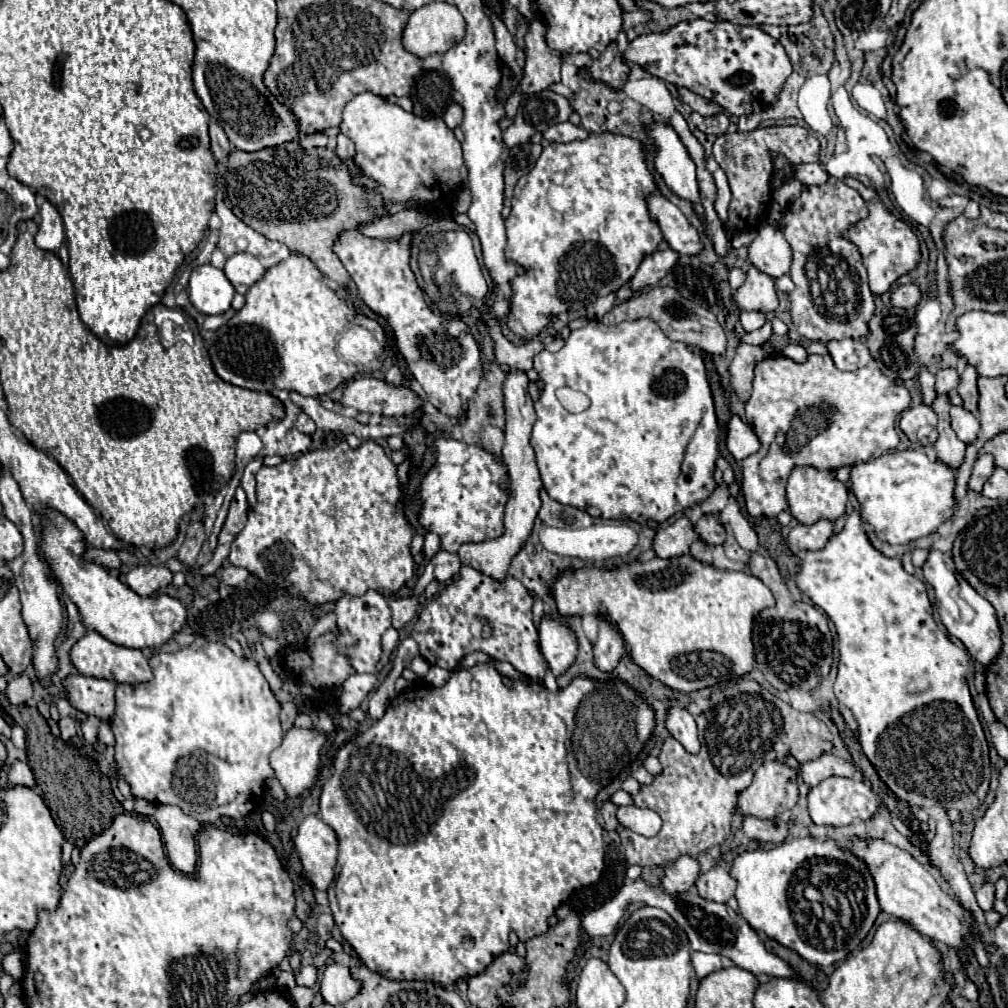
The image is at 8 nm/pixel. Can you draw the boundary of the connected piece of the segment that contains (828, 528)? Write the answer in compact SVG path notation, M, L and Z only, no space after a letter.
M819 520L811 526L797 524L789 532L787 546L793 554L799 554L803 550L817 550L817 548L825 546L825 542L831 538L831 534L833 534L833 522L827 522L827 520Z

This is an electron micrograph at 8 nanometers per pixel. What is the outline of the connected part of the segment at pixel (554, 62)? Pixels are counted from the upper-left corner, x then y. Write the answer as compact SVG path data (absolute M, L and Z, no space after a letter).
M535 18L525 36L527 58L525 58L525 74L519 88L525 94L537 94L547 90L551 84L559 82L561 58L553 56L545 44L545 24L541 18Z

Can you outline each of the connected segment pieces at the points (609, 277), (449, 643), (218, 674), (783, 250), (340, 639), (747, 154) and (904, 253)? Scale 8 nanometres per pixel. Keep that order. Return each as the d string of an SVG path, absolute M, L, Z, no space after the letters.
M589 134L589 138L585 138L585 140L577 140L577 142L569 142L569 144L555 144L553 142L547 148L543 148L535 168L529 174L521 176L519 182L515 184L515 196L511 200L513 210L511 210L509 218L505 218L505 228L507 228L505 258L509 258L509 262L517 262L527 272L517 274L517 278L513 278L513 306L509 310L509 318L505 318L505 322L501 322L501 324L505 324L515 336L519 336L523 340L531 340L547 326L551 316L557 316L567 310L581 310L581 304L587 304L595 296L605 296L609 292L619 290L623 284L627 284L629 278L635 274L643 256L653 254L661 242L661 232L659 232L657 224L649 218L647 204L645 204L645 196L651 192L655 192L653 174L647 170L641 144L633 138L615 136L615 134Z
M461 566L461 578L449 584L421 610L411 636L417 640L421 656L431 666L455 670L467 654L481 650L495 660L509 662L521 674L541 680L547 662L539 650L539 634L533 624L531 608L531 594L513 576L495 582L469 566Z
M199 636L193 644L177 652L153 654L149 658L149 664L153 668L151 682L137 686L117 686L117 708L111 720L111 730L117 742L115 760L119 772L129 782L133 796L156 804L179 806L185 814L191 816L219 806L211 810L211 814L201 818L201 822L211 822L219 816L245 817L263 796L265 780L275 776L273 768L269 766L269 752L281 744L283 736L280 703L275 700L257 662L249 656L239 658L221 642L209 641Z
M765 224L749 246L749 264L771 278L785 276L791 268L791 248L778 226Z
M367 592L365 596L343 596L335 602L333 608L337 616L337 630L339 636L335 640L335 646L341 654L345 654L355 668L355 672L375 672L375 664L381 658L381 636L391 626L391 610L385 602L385 598L377 592Z
M769 126L755 128L753 132L735 132L723 134L713 144L713 158L725 170L733 200L729 204L727 226L735 232L757 230L769 212L771 198L771 176L773 176L773 158L782 154L793 166L801 162L819 160L819 142L801 126Z
M845 178L843 180L847 186L855 188L861 198L867 202L869 206L869 216L865 220L859 220L855 226L849 228L847 232L847 238L853 240L861 252L861 258L863 258L863 264L869 272L869 288L873 294L883 294L889 290L889 286L899 278L903 276L905 272L913 270L917 266L917 260L919 260L919 242L917 242L917 236L913 234L913 230L899 218L895 218L885 206L883 202L879 200L877 192L871 188L871 186L865 186L861 184L859 180L855 178Z

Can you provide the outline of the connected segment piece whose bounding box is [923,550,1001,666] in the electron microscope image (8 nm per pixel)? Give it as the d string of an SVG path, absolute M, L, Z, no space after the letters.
M931 550L927 562L923 564L923 576L935 590L935 606L937 606L937 614L939 614L941 624L947 628L947 632L951 636L959 638L965 644L965 648L969 650L973 660L979 660L983 666L989 666L1001 650L1001 630L999 630L993 606L983 596L977 596L977 594L975 594L975 602L963 602L957 598L959 596L957 594L959 580L947 568L945 556L939 550Z

